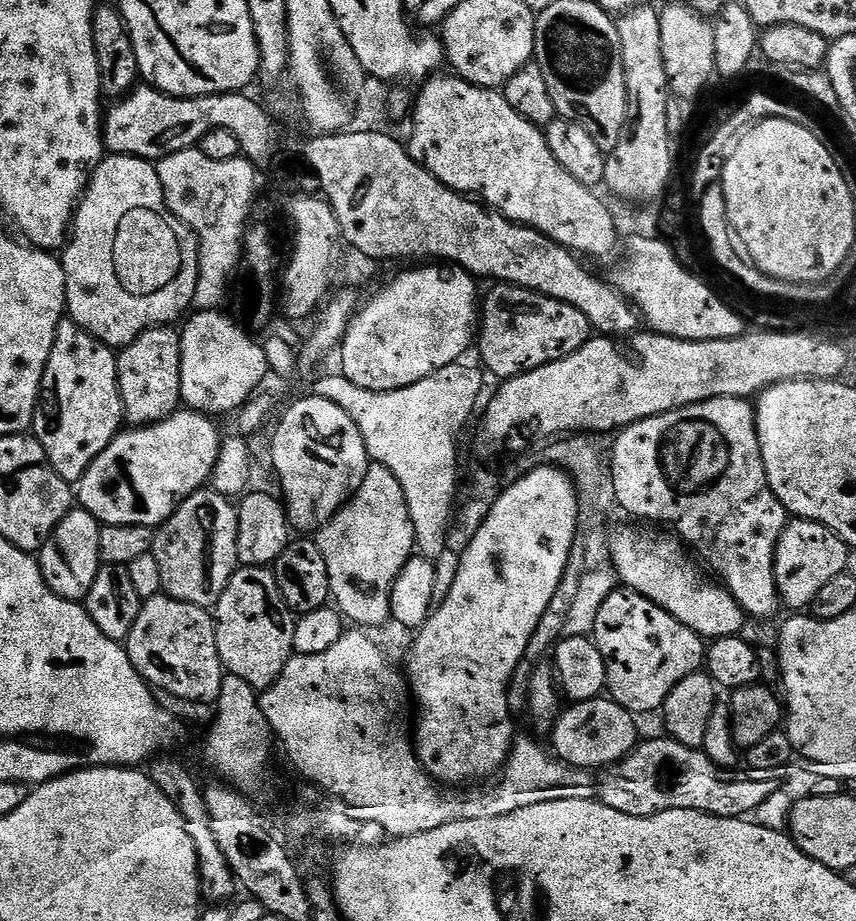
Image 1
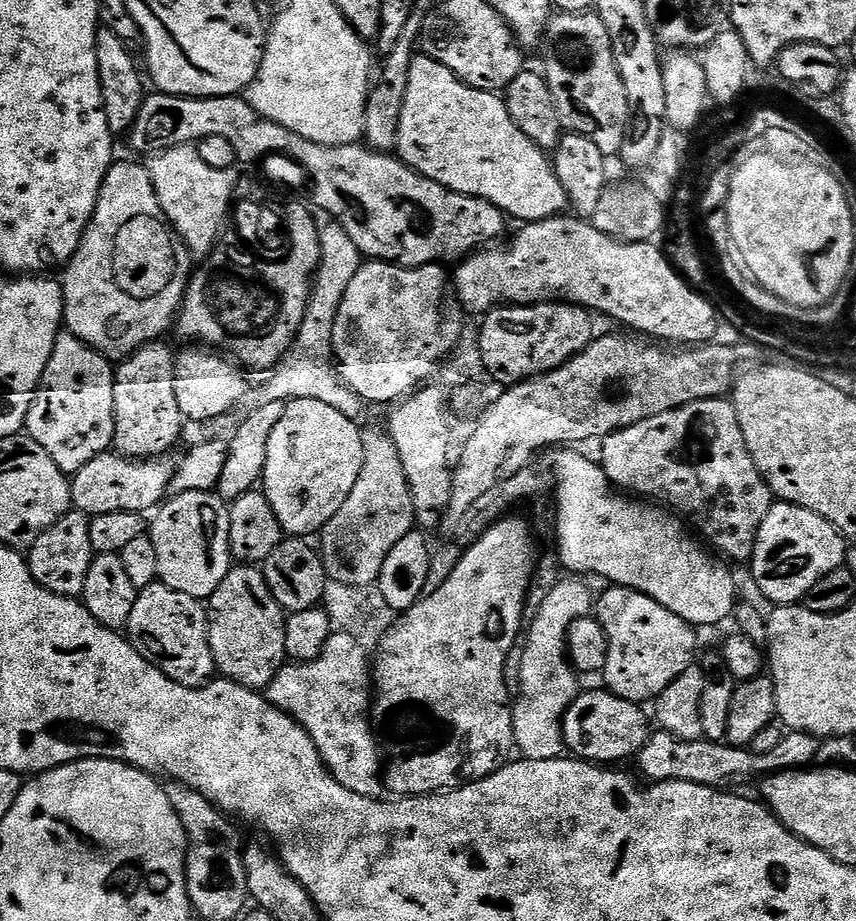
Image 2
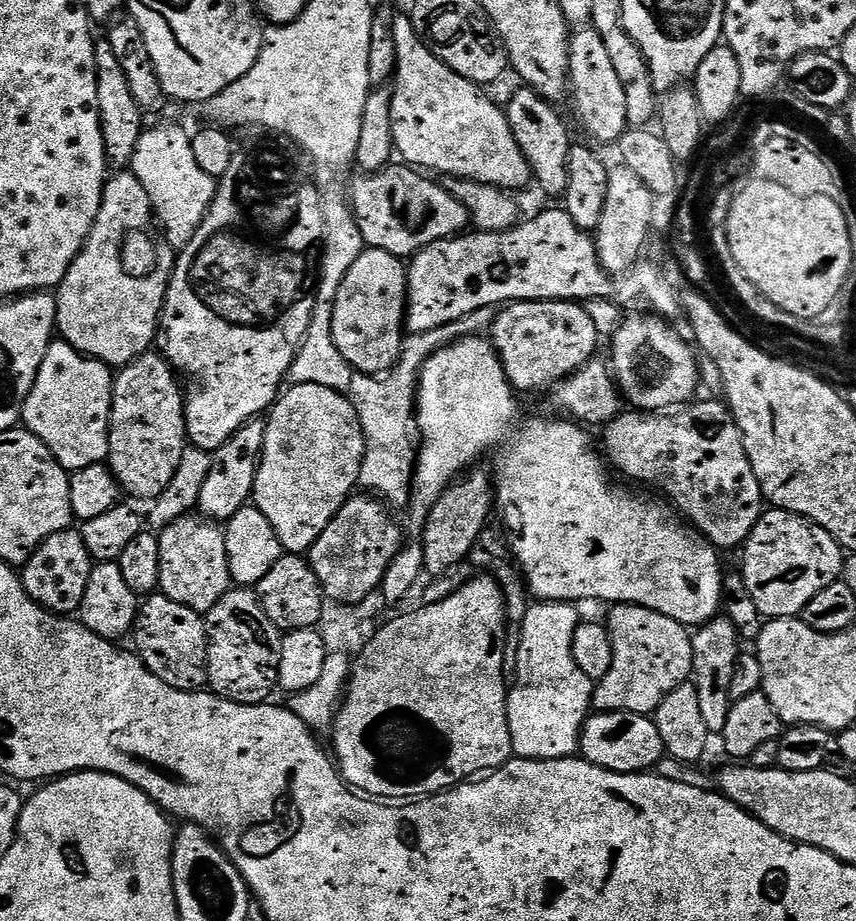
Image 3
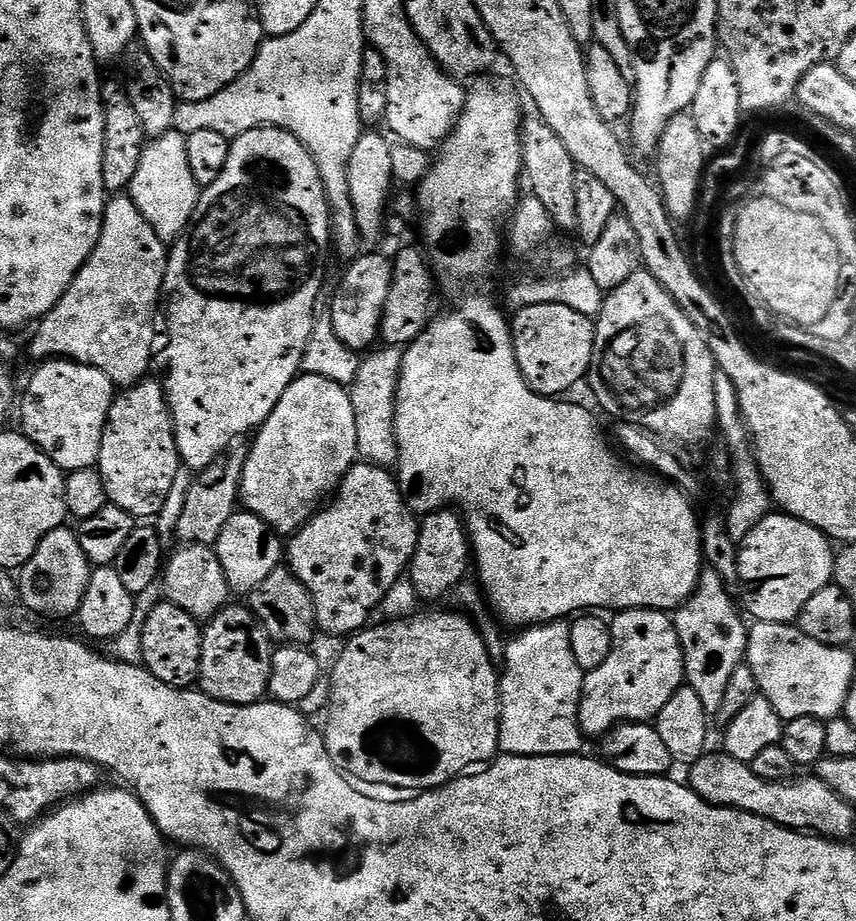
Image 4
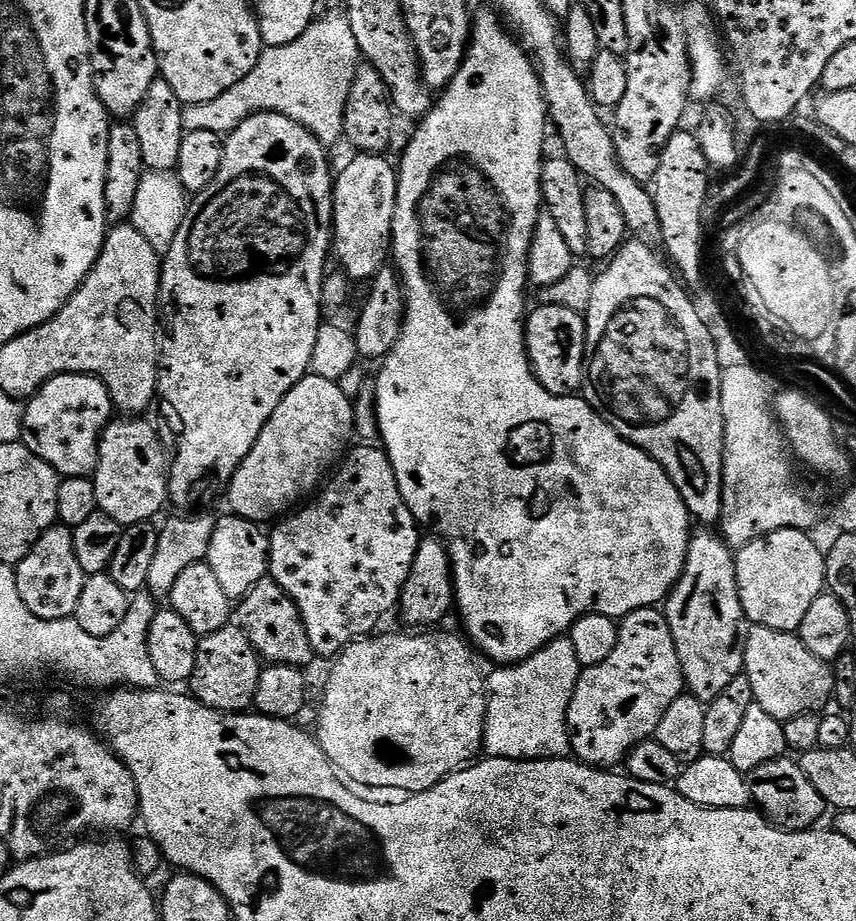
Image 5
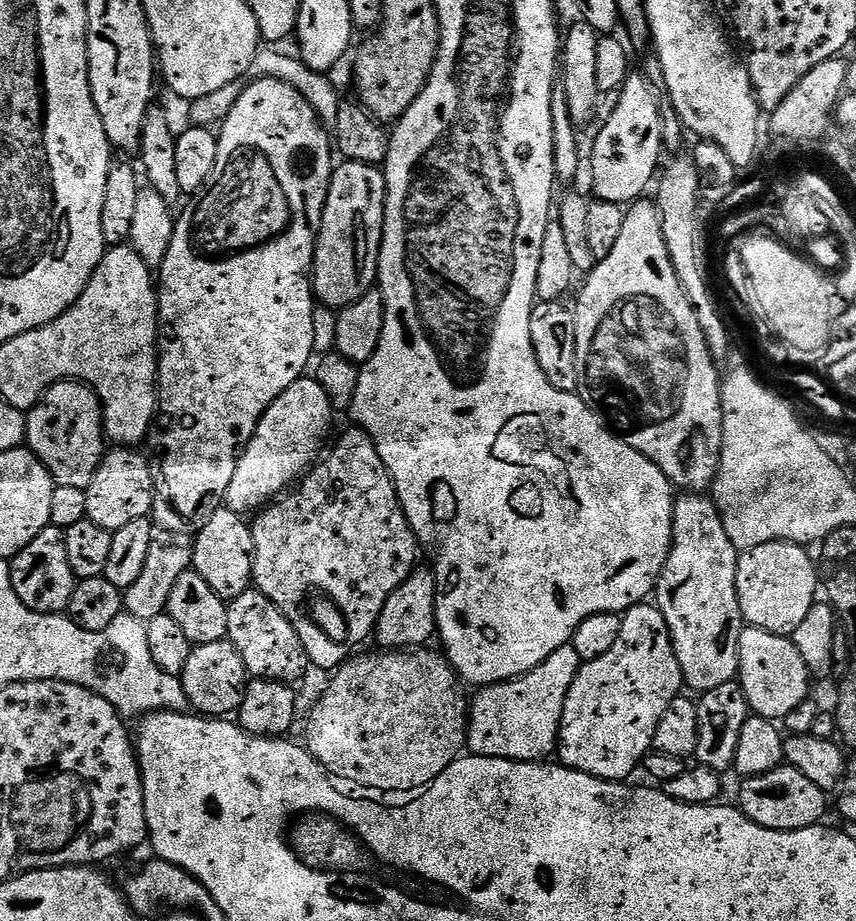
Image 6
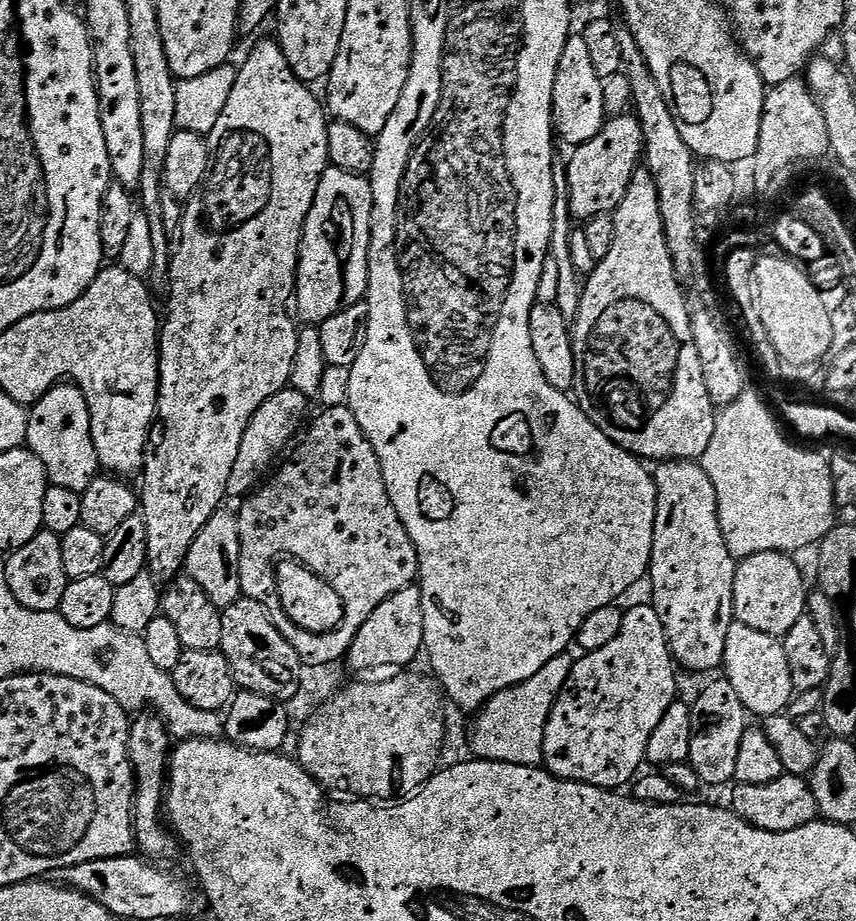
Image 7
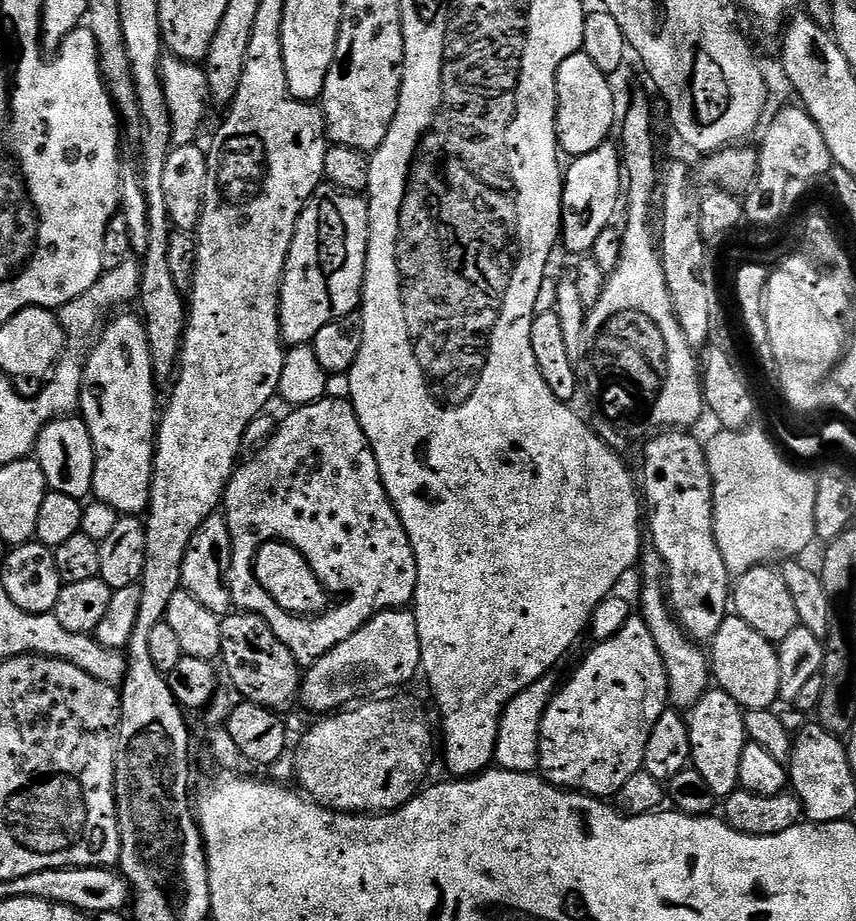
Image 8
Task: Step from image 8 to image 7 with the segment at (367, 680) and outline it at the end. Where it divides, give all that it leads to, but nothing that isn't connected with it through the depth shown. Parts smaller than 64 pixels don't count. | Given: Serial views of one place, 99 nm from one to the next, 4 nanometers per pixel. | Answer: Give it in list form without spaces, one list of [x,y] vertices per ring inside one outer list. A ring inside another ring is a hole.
[[[413,586],[403,588],[398,594],[394,594],[390,598],[386,598],[386,602],[382,602],[382,606],[378,606],[378,610],[374,610],[374,614],[370,614],[370,618],[366,618],[366,622],[362,626],[362,630],[358,632],[348,655],[346,664],[349,664],[356,672],[368,672],[371,668],[392,668],[388,670],[404,670],[409,667],[408,664],[416,655],[421,655],[424,647],[424,610],[422,594],[419,587]]]

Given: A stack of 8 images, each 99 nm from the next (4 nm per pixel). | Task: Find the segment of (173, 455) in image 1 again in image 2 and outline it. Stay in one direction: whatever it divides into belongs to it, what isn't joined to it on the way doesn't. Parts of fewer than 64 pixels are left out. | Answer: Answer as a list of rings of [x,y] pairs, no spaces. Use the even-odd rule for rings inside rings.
[[[112,450],[95,456],[71,477],[72,508],[89,518],[115,512],[151,513],[169,495],[171,480],[178,465],[175,459],[171,460],[172,458],[168,454],[129,458]]]

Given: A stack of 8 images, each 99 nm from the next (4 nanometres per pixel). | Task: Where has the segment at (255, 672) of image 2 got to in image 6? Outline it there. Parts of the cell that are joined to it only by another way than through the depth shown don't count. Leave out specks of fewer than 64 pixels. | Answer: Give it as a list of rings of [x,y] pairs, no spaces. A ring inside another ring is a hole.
[[[227,638],[195,645],[190,658],[186,658],[186,666],[180,671],[179,678],[189,705],[199,715],[209,718],[228,718],[239,713],[250,679],[246,662],[242,662],[242,654],[238,654]]]

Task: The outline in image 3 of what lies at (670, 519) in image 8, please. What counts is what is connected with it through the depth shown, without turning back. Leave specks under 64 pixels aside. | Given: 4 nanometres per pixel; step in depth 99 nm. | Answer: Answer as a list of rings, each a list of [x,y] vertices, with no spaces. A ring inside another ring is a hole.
[[[717,618],[714,620],[709,620],[706,624],[701,624],[691,633],[692,637],[692,675],[691,679],[694,681],[696,689],[698,690],[698,707],[702,710],[702,722],[706,722],[709,733],[720,734],[723,733],[724,727],[726,726],[726,718],[730,718],[730,710],[733,706],[732,695],[728,693],[730,690],[730,682],[734,678],[734,666],[736,665],[736,659],[742,654],[742,641],[739,636],[736,634],[736,628],[733,626],[727,618]]]

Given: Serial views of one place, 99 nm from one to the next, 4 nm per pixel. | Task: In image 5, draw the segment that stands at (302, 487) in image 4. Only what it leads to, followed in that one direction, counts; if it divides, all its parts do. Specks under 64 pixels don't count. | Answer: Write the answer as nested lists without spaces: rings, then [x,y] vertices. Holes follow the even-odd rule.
[[[309,374],[303,376],[288,391],[282,402],[278,402],[278,410],[270,414],[262,434],[258,434],[258,442],[254,442],[250,454],[246,454],[242,466],[238,466],[238,470],[232,475],[232,481],[226,486],[228,504],[232,507],[229,508],[231,515],[257,522],[272,519],[275,521],[291,513],[305,499],[303,496],[307,492],[315,493],[321,487],[322,481],[337,467],[338,461],[345,455],[349,447],[348,439],[353,439],[356,427],[353,397],[351,395],[348,397],[340,387],[337,381]]]

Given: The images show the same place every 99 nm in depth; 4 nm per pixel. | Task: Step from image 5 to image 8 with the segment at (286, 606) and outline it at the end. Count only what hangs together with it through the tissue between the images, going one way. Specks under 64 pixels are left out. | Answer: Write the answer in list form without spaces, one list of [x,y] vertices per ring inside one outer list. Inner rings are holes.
[[[233,611],[220,621],[222,626],[222,650],[220,656],[228,667],[232,684],[250,704],[271,708],[273,712],[287,713],[292,703],[302,696],[302,665],[281,642],[278,634],[253,612]]]

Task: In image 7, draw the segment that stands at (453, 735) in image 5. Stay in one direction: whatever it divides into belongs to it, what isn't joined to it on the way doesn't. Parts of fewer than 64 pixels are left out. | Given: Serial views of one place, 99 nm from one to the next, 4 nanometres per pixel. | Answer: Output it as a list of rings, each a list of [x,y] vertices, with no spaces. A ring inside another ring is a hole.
[[[404,670],[399,674],[392,674],[389,680],[376,680],[373,684],[352,684],[341,687],[336,695],[331,700],[327,700],[316,715],[303,725],[300,736],[300,753],[298,759],[302,767],[304,767],[309,774],[321,784],[323,789],[336,790],[338,792],[345,792],[345,797],[348,798],[361,798],[364,800],[372,799],[376,802],[384,802],[382,800],[390,800],[393,797],[410,798],[416,794],[429,780],[435,777],[438,769],[441,767],[440,755],[444,752],[444,704],[446,705],[446,697],[437,681],[431,675],[419,676],[418,673],[412,672],[413,670]]]

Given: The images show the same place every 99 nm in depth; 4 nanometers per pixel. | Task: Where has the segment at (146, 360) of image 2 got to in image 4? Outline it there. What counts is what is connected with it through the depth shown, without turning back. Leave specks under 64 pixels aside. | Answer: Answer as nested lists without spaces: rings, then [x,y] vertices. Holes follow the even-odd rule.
[[[145,378],[123,389],[108,411],[102,434],[98,471],[107,503],[126,510],[134,518],[155,518],[166,503],[174,480],[182,472],[180,451],[172,429],[172,414],[159,379]]]

